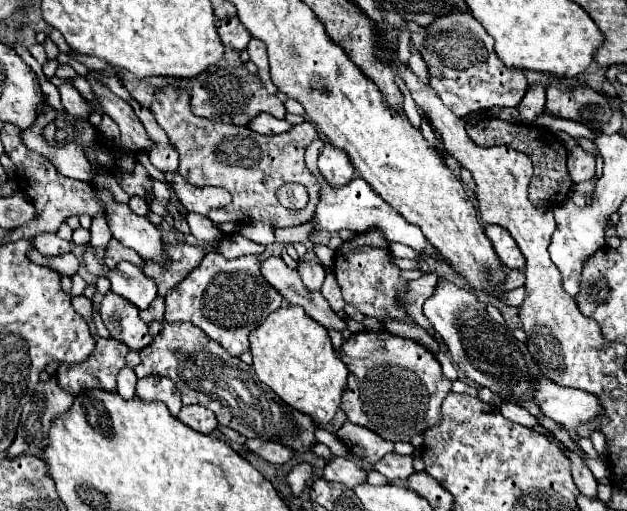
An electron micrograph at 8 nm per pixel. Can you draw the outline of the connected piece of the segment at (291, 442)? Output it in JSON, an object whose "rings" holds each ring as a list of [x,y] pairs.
{"rings":[[[151,321],[147,327],[153,343],[139,351],[141,363],[135,367],[137,377],[169,377],[177,385],[183,405],[199,403],[211,409],[219,425],[229,427],[247,439],[257,437],[275,441],[295,451],[309,451],[309,447],[315,445],[313,433],[317,425],[311,421],[311,417],[287,407],[287,403],[283,403],[267,385],[255,379],[251,365],[245,365],[239,357],[233,357],[223,347],[219,347],[219,343],[207,339],[199,327],[191,323],[169,321]]]}

